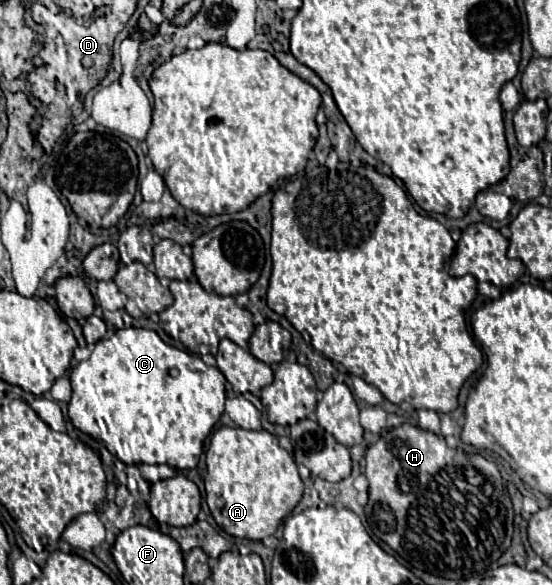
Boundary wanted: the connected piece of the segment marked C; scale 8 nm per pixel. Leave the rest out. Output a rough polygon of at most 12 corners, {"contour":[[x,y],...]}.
{"contour":[[154,331],[72,367],[72,425],[194,469],[226,379]]}

